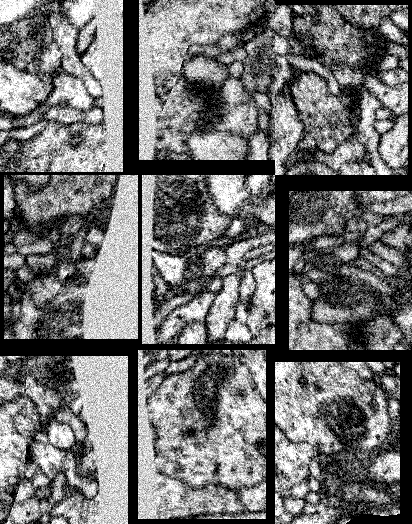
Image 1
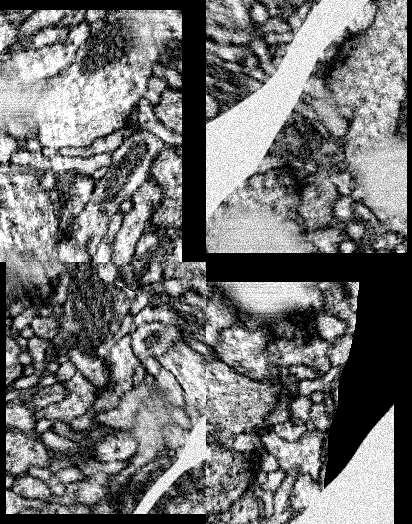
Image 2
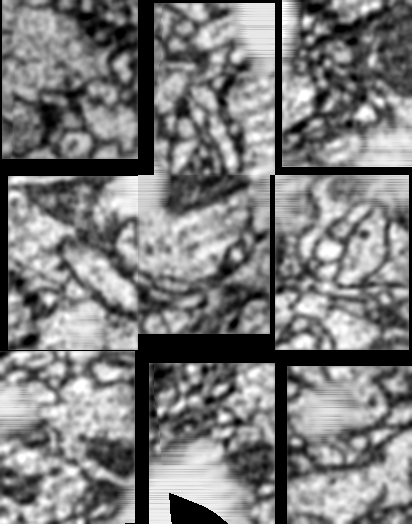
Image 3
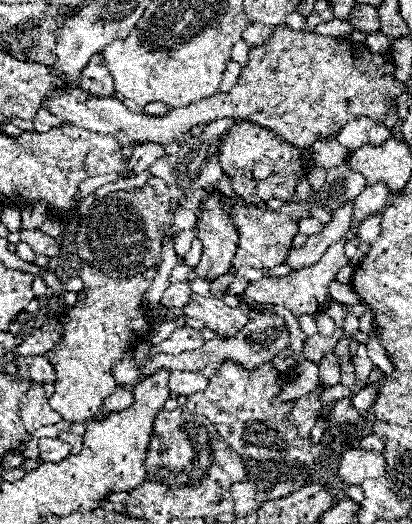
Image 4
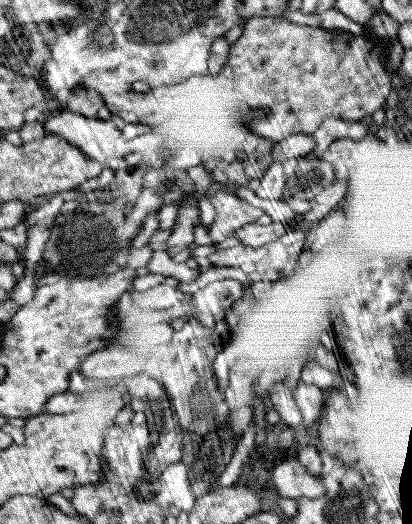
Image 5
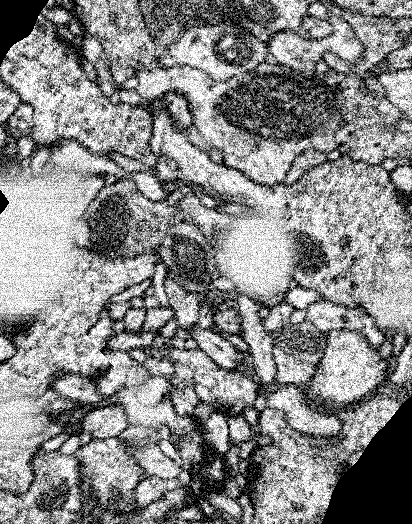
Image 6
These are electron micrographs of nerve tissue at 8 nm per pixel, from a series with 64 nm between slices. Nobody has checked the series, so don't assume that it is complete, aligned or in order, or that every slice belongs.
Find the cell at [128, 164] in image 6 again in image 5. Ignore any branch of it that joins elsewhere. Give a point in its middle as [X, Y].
[101, 182]

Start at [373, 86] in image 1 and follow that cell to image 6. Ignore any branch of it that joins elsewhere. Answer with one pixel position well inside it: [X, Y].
[352, 367]

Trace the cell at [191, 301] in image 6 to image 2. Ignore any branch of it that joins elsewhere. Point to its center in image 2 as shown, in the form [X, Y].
[222, 51]

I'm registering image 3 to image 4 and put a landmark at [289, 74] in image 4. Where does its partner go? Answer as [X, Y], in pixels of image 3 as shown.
[23, 43]

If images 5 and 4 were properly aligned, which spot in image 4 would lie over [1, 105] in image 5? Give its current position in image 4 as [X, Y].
[15, 96]

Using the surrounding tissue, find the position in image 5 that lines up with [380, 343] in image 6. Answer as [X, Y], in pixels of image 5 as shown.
[365, 136]

